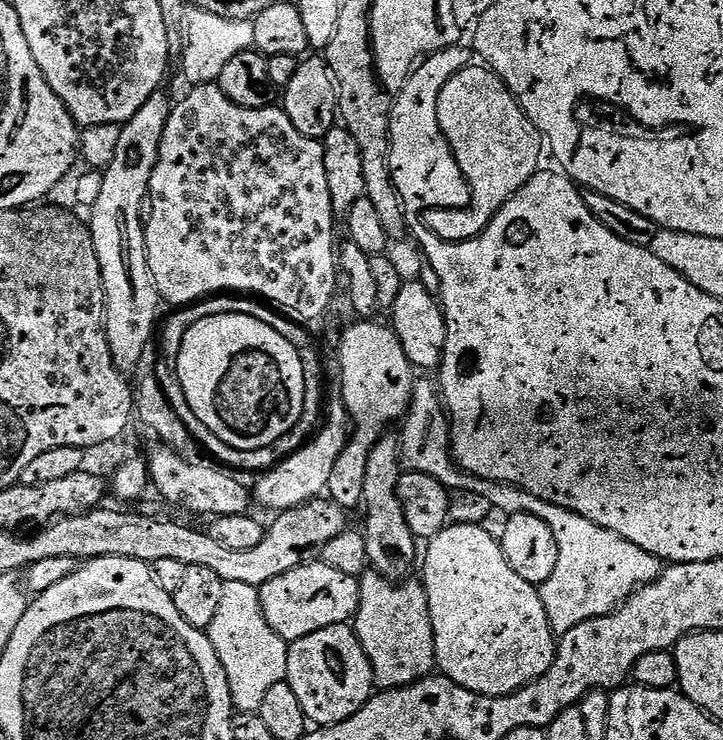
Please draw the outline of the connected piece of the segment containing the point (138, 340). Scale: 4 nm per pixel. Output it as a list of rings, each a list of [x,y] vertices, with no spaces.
[[[155,92],[146,106],[122,125],[118,154],[114,154],[114,162],[103,169],[102,194],[98,194],[98,202],[90,210],[94,250],[98,250],[104,298],[108,301],[108,341],[114,362],[125,374],[132,374],[139,366],[152,340],[152,331],[158,328],[156,311],[162,308],[160,291],[148,261],[144,225],[150,178],[154,174],[162,136],[174,107],[173,97],[168,97],[166,92]]]

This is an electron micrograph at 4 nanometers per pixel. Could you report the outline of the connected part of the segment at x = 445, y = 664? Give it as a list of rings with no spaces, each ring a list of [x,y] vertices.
[[[449,523],[433,540],[427,541],[428,553],[422,556],[422,583],[428,595],[430,622],[439,671],[448,679],[483,696],[505,696],[525,688],[550,670],[556,657],[557,633],[546,618],[540,589],[526,582],[506,562],[499,539],[487,532],[484,524]]]

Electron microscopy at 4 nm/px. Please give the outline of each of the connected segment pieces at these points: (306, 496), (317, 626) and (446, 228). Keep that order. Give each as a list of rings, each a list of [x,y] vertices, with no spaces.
[[[340,402],[331,404],[327,405],[326,419],[322,427],[312,439],[257,479],[261,480],[257,482],[256,488],[254,484],[255,503],[257,500],[262,507],[273,508],[273,513],[279,514],[325,495],[330,482],[330,473],[334,471],[334,462],[338,462],[350,435],[350,417],[347,408]]]
[[[305,562],[278,578],[270,578],[260,589],[260,601],[266,614],[266,622],[286,641],[301,640],[314,630],[326,630],[326,626],[348,624],[360,608],[360,581],[342,570],[323,562]]]
[[[484,64],[468,65],[442,88],[438,122],[468,180],[469,207],[428,208],[421,213],[421,223],[448,243],[473,240],[484,232],[505,202],[539,171],[544,139],[501,77]]]

